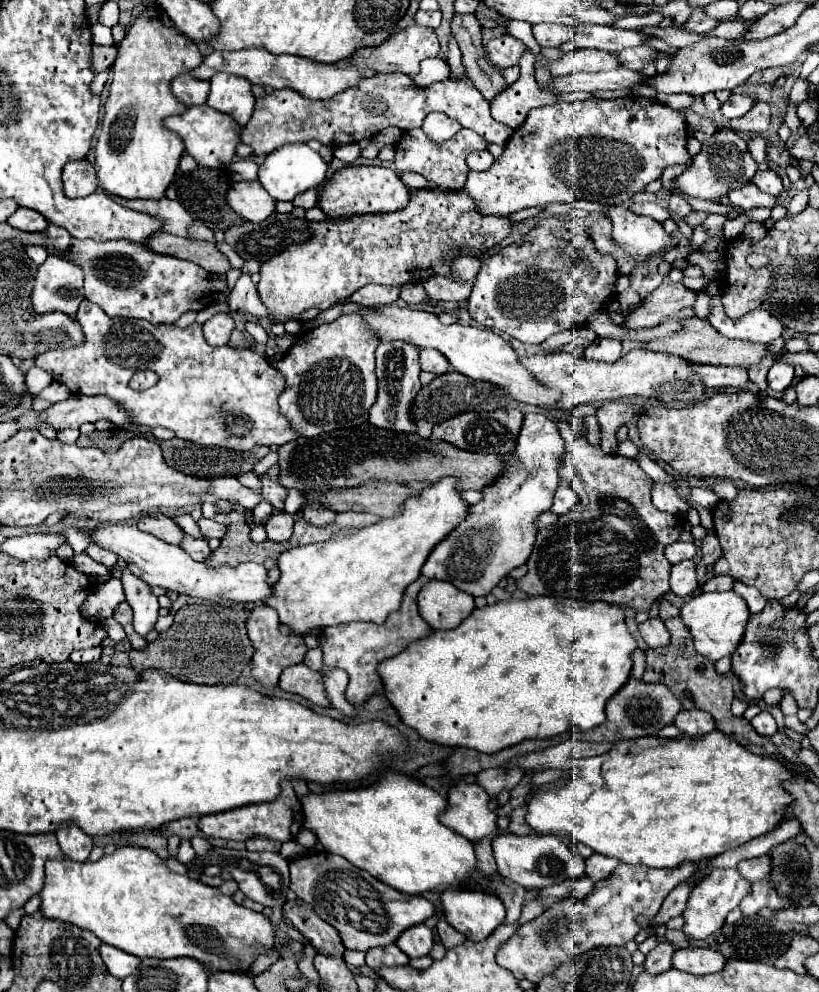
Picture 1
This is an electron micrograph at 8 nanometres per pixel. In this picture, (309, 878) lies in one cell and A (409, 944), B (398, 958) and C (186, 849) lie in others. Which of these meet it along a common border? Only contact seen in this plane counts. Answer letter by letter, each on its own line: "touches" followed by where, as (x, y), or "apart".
A: touches (408, 929)
B: touches (380, 946)
C: apart

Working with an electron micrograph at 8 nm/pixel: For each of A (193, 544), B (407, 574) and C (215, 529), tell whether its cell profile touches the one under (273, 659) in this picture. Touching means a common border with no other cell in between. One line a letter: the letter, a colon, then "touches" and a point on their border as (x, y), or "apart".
A: apart
B: touches (275, 610)
C: apart

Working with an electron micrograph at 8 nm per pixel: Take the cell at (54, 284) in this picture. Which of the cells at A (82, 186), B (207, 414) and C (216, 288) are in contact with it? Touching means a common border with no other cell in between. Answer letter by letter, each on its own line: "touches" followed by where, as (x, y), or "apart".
A: apart
B: touches (78, 307)
C: touches (83, 274)

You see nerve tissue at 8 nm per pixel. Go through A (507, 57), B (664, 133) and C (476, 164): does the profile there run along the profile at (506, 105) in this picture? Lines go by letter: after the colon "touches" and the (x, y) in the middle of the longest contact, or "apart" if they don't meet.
A: touches (522, 56)
B: touches (533, 109)
C: apart

